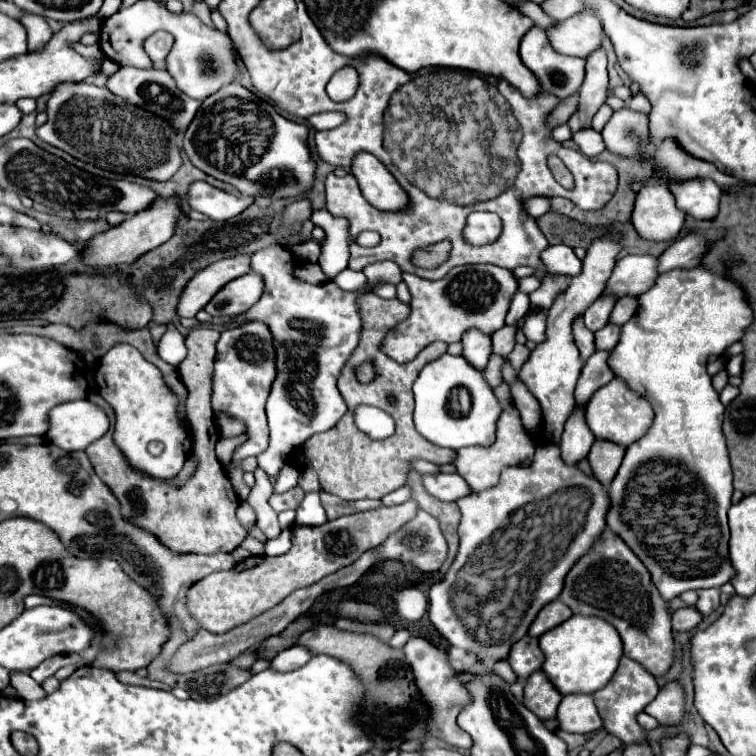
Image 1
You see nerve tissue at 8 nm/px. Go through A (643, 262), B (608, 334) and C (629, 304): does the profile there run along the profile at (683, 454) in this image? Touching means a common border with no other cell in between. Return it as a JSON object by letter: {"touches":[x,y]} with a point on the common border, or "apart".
{"A":{"touches":[649,288]},"B":{"touches":[618,340]},"C":{"touches":[634,311]}}

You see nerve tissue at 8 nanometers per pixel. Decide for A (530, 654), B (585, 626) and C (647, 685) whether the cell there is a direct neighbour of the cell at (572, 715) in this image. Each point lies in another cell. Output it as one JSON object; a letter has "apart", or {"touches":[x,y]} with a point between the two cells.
{"A":"apart","B":{"touches":[578,693]},"C":{"touches":[597,712]}}

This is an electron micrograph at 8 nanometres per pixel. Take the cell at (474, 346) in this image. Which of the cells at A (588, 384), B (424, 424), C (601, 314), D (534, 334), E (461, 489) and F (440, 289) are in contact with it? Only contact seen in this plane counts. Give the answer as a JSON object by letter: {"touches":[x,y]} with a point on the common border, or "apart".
{"A":"apart","B":{"touches":[470,363]},"C":"apart","D":"apart","E":"apart","F":{"touches":[475,329]}}

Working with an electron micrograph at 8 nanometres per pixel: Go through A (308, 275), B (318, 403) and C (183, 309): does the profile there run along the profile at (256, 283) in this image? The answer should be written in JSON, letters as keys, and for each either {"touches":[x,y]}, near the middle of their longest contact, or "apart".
{"A":"apart","B":{"touches":[258,299]},"C":{"touches":[223,286]}}

